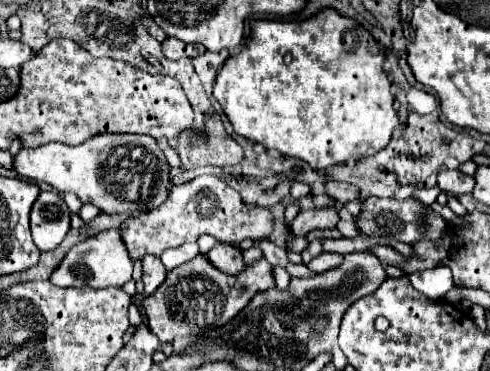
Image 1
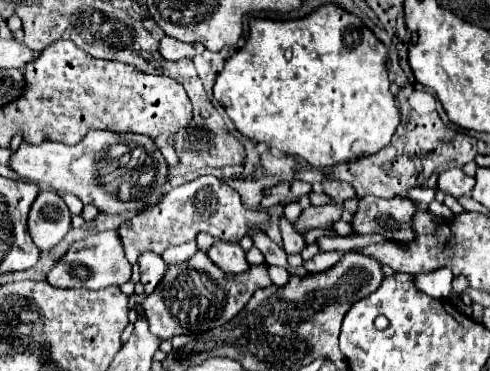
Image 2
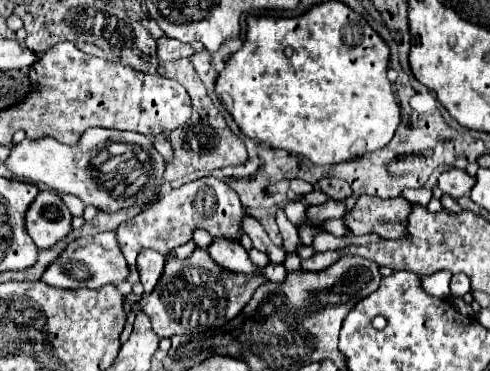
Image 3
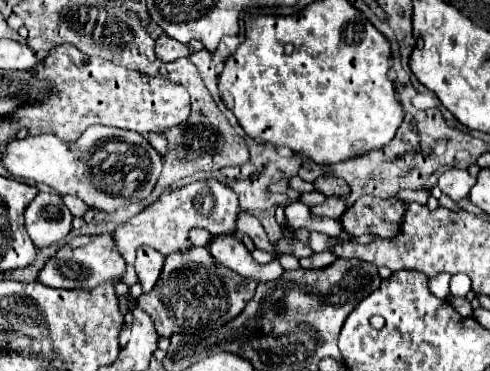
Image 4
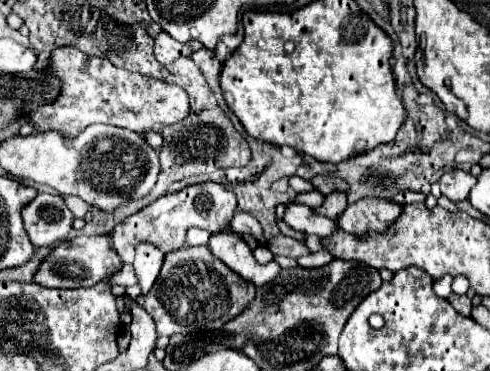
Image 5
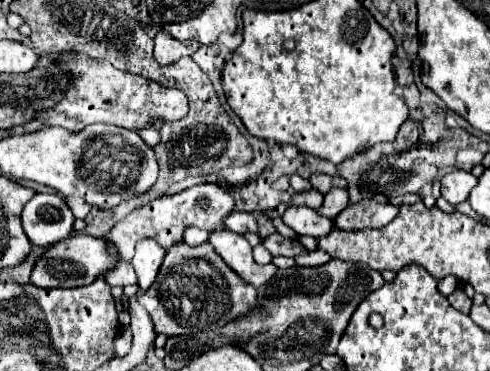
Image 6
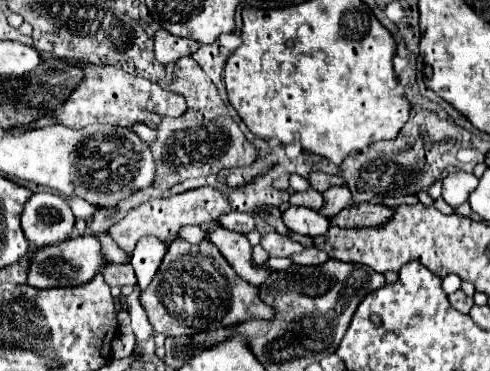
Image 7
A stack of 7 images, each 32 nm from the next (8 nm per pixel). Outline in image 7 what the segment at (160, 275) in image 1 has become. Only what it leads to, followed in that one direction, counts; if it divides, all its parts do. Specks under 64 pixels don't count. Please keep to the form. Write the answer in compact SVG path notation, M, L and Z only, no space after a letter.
M144 236L136 248L134 248L134 256L130 260L130 264L134 266L136 270L136 276L138 276L138 286L140 290L146 290L148 284L152 282L162 258L166 254L166 248L164 244L160 244L160 240L152 238L152 236Z

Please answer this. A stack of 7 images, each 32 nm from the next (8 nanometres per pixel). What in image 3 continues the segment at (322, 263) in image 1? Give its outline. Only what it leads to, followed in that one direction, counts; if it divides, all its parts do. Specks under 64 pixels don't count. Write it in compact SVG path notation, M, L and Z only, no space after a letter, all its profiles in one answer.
M316 252L312 258L302 260L302 270L320 272L320 270L332 266L338 260L340 260L340 252Z

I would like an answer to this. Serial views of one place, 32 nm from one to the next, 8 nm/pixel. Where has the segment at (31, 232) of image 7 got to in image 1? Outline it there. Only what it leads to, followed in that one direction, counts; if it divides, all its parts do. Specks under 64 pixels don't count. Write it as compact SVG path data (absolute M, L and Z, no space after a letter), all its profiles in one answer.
M40 192L30 212L34 244L40 252L54 250L70 230L70 210L58 192Z

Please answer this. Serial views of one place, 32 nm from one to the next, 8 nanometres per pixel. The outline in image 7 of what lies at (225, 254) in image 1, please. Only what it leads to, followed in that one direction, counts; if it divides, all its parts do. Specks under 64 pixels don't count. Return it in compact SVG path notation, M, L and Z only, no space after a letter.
M216 228L214 232L210 232L208 238L240 278L248 280L254 286L260 286L266 282L266 278L270 276L270 268L254 266L250 242L246 240L244 234L238 234L226 228Z

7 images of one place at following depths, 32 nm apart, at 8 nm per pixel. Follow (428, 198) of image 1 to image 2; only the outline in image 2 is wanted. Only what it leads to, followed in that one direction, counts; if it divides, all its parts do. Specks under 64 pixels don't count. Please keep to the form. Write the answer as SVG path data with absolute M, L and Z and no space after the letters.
M412 188L408 198L414 200L420 208L428 208L428 204L434 200L438 188Z

